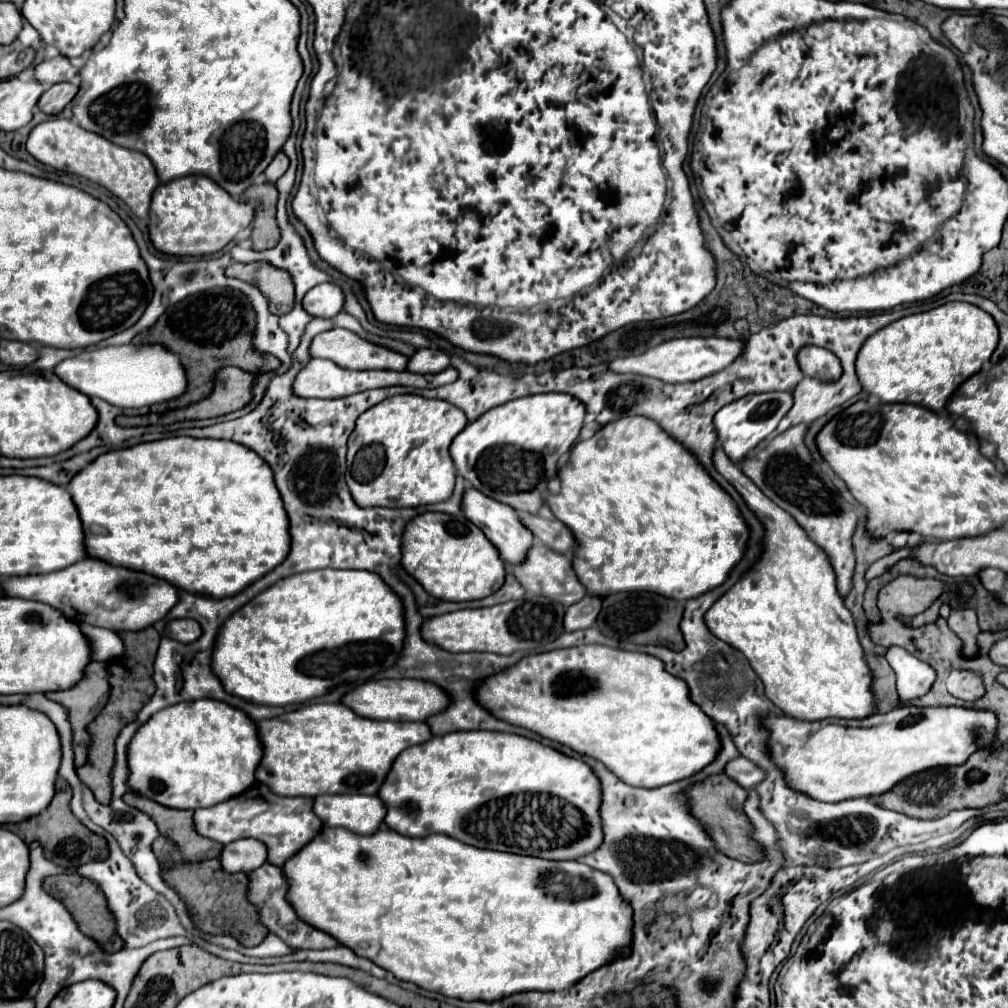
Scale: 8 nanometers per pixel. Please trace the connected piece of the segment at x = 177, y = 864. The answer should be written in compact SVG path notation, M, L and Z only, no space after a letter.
M160 836L152 850L162 866L164 880L180 892L180 896L192 906L192 912L196 914L196 926L202 932L210 934L232 934L240 940L242 946L258 946L266 936L268 930L262 926L258 918L258 908L248 900L248 874L234 872L228 874L222 870L220 860L202 860L202 862L186 862L174 842L170 838Z

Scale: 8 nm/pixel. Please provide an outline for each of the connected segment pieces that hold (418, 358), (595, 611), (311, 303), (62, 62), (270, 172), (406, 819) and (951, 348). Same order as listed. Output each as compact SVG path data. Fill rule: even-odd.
M420 348L410 358L406 370L414 370L418 374L434 374L438 370L446 370L450 366L450 356L436 348Z
M592 594L584 596L580 602L566 608L564 630L574 632L574 630L584 630L584 628L594 626L600 610L602 610L602 598L600 596L592 596Z
M326 282L318 284L304 296L304 310L312 316L320 318L332 318L344 308L344 292L340 286Z
M62 54L34 66L34 78L46 86L52 86L58 82L72 82L76 76L78 76L78 68L74 68L70 60Z
M278 152L276 156L274 156L274 160L270 162L270 166L266 168L266 180L268 182L276 182L286 170L288 170L288 166L290 166L290 160L288 160L288 156L284 154L284 152Z
M450 732L444 736L436 736L430 742L406 748L404 754L400 754L394 760L392 770L386 776L382 790L378 792L378 798L386 804L388 812L386 812L384 822L388 824L388 828L392 828L398 834L414 836L414 838L422 838L422 836L438 832L438 834L448 834L448 836L452 836L464 844L476 846L476 848L500 850L500 852L510 852L510 854L530 854L536 858L550 858L550 860L576 860L586 854L592 854L604 842L604 826L602 826L602 818L598 816L598 810L602 806L602 786L600 786L600 780L594 774L594 770L586 762L566 756L550 746L544 746L538 740L518 736L518 734L508 734L508 732Z
M948 302L934 310L912 314L900 318L898 322L888 324L886 328L872 334L856 358L856 374L862 384L862 390L880 398L882 404L918 404L932 412L942 412L954 390L972 374L980 372L982 366L990 360L998 344L998 326L990 314L966 302Z

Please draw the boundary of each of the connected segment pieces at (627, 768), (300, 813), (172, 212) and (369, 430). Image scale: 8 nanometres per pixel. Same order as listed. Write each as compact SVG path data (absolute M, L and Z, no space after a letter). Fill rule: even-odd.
M590 644L532 654L498 676L484 680L476 696L496 718L566 744L580 754L588 754L604 762L622 782L636 788L660 788L686 780L712 764L722 750L714 722L692 702L686 682L666 672L660 658L644 652Z
M258 782L236 798L230 798L210 808L194 810L194 824L198 834L220 844L230 844L240 838L256 838L266 844L268 862L274 866L282 866L322 830L322 822L314 814L312 804L314 804L312 798L278 796L266 784Z
M194 174L160 184L150 204L150 240L156 250L178 256L206 256L222 250L254 218L254 208L234 200L212 178Z
M416 394L392 396L368 408L348 440L346 482L354 502L362 508L414 508L448 500L456 480L448 448L466 424L466 414L454 404Z

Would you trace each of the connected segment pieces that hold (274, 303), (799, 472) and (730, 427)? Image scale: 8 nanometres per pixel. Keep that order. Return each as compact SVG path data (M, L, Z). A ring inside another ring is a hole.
M232 262L226 268L226 276L256 284L270 298L270 312L276 316L288 314L294 308L294 282L290 274L268 262Z
M796 424L784 434L776 436L766 450L758 450L752 458L742 462L744 474L780 508L796 518L796 522L806 530L806 534L826 550L832 568L838 570L836 584L840 596L848 596L852 590L854 576L854 556L852 556L852 534L858 524L856 500L844 486L826 486L820 478L816 462L804 444L808 424Z
M764 392L764 394L748 394L736 402L726 404L714 416L714 426L718 432L718 444L726 452L726 456L736 462L744 460L750 450L754 450L768 434L772 434L778 422L788 414L792 406L790 392Z

